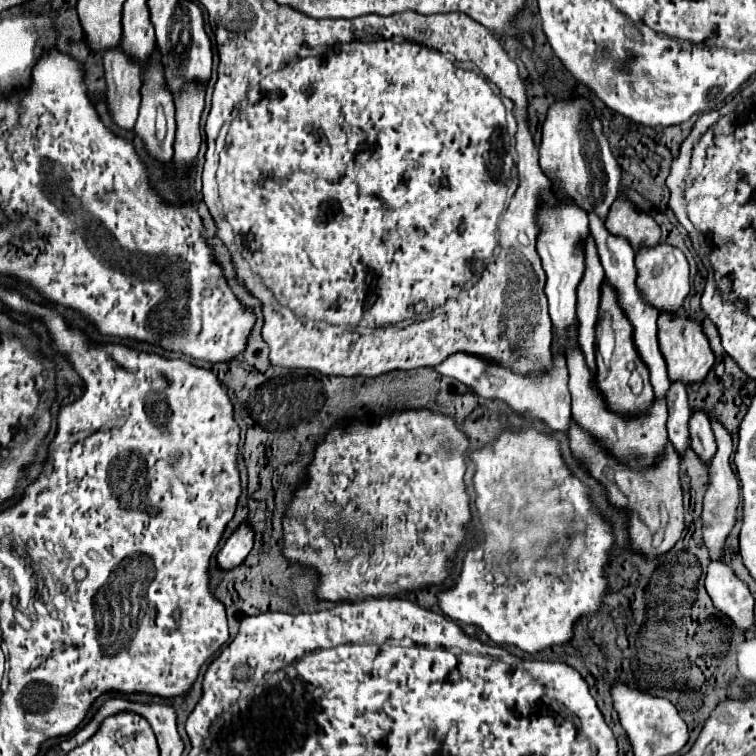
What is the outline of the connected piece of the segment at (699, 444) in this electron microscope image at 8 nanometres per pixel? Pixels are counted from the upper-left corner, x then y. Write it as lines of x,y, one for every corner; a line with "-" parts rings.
693,410
689,418
689,434
691,434
691,448
709,462
709,456
713,456
715,440
709,426
709,414
707,410

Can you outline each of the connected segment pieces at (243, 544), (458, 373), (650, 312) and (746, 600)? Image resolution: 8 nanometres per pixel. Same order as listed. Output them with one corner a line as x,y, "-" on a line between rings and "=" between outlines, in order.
243,520
235,530
233,534
229,536
229,540
225,542
223,550
217,554
217,562
221,568
229,570
237,564
241,564
245,560
245,556
251,552
251,546
253,546
253,528
247,524
247,520
=
553,330
553,342
551,342
551,366
549,370
531,370
531,372
515,372
511,368
505,368
503,364
495,364
487,358
457,352
445,358
441,364
433,366
443,376
451,376
455,380
461,380
469,388
473,388
483,398
499,398
507,402
515,412
529,414
533,418
539,418
547,422
551,430
567,430
571,420
571,396
567,390
567,364
565,356
561,352
555,352
557,348
557,334
=
593,212
589,214
589,228
591,228
593,238
597,240
597,250
599,250
599,256
601,256
601,264
605,268
605,278
617,290
619,300
621,300
621,308
625,308
625,314
629,316
629,320
633,324
633,340
637,340
637,352
641,352
641,360
645,360
645,364
649,364
651,384
653,384
655,396
665,398
665,392
669,388
669,378
667,378
665,358
661,356
659,340
657,340
657,316
659,316
659,310
653,304
649,304
641,296
641,290
637,288
637,268
635,268
633,246
631,246
631,242
625,236
611,234
605,228
605,222
597,214
593,214
=
711,560
705,580
707,592
717,610
735,626
747,630
753,624
753,596
749,586
723,560

